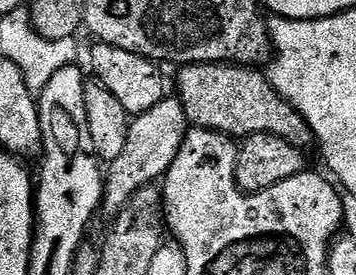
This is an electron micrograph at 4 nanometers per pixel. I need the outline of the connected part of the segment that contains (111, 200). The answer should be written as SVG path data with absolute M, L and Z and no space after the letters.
M166 96L145 114L135 115L129 121L122 153L118 155L118 160L109 162L106 166L106 177L103 179L103 213L106 212L109 216L119 214L126 203L144 186L153 185L157 180L163 179L189 134L190 123L184 105L175 96Z

